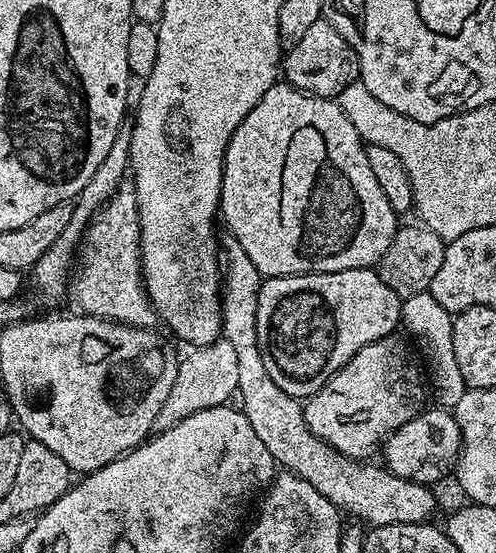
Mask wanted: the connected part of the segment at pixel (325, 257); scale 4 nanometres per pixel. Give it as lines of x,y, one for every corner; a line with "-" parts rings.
276,82
269,90
265,90
262,98
245,114
241,126
237,126
237,130
225,150
225,158
223,159
223,181
221,182
221,194
219,195
219,210
222,223
223,220
227,223
226,231
233,238
237,238
241,250
245,250
245,254
249,254
249,262
253,262
253,266
257,266
257,270
265,278
268,276
300,276
306,272
336,272
337,270
353,270
354,268
375,268
379,259
385,254
385,250
389,250
389,242
393,242
397,227
397,221
395,221
397,220
397,213
393,210
393,206
389,206
389,201
385,198
385,193
381,191
381,186
377,186
377,178
373,178
373,170
369,170
365,141
357,134
353,122
349,122
349,118
345,118
342,107
334,99
326,96
310,96
308,92
300,92
299,89
286,82

